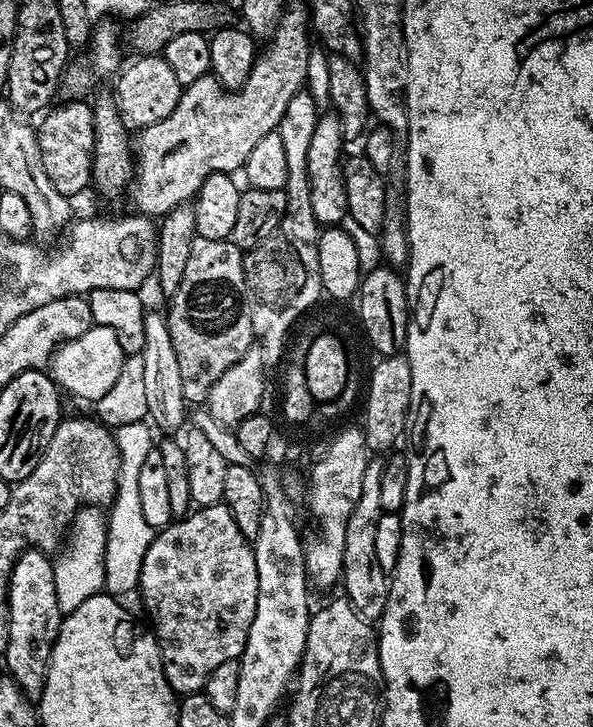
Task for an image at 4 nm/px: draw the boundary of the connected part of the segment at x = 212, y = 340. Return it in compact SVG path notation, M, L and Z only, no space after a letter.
M197 236L190 249L190 258L186 261L186 274L178 290L170 297L169 308L166 308L170 338L174 338L174 350L178 354L178 367L182 370L182 390L189 405L200 406L207 401L210 390L234 362L241 360L253 347L252 311L248 287L244 277L245 253L231 239L215 240Z

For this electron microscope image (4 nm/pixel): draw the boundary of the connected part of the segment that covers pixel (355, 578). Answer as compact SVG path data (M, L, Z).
M369 459L366 466L366 478L362 478L362 494L358 497L358 506L354 506L354 514L350 514L350 522L346 522L346 546L344 547L344 570L342 573L343 595L354 606L354 610L362 619L369 622L379 621L384 614L388 601L389 577L378 566L378 554L374 547L378 531L378 518L384 515L382 510L382 470L384 460Z

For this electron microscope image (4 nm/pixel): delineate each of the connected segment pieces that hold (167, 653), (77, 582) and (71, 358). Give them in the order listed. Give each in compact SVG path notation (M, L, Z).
M224 503L197 507L183 518L155 533L145 561L142 562L138 595L148 607L151 627L160 643L162 666L173 692L191 694L203 690L206 678L222 666L222 662L239 661L250 634L250 622L254 622L254 610L258 606L258 566L255 547L238 530L234 514Z
M96 506L81 508L76 513L76 517L72 519L70 531L67 533L66 543L63 545L62 551L54 560L56 565L54 582L58 590L58 606L61 613L67 614L78 610L78 606L82 606L82 602L86 602L86 598L101 595L104 588L103 562L106 554L106 542L105 513Z
M93 324L90 330L86 330L86 334L78 334L78 338L67 340L53 352L50 375L67 395L69 392L80 400L97 402L104 394L109 393L110 386L117 381L124 359L122 345L118 343L114 330L101 324Z

